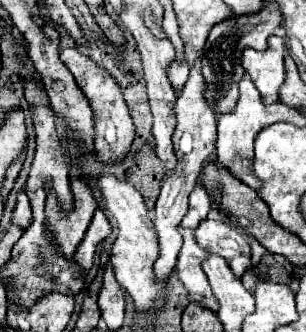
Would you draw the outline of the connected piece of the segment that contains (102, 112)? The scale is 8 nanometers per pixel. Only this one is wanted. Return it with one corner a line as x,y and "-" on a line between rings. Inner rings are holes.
63,49
61,51
61,61
65,61
69,71
75,75
77,85
81,87
81,91
91,101
91,109
93,109
93,117
95,117
95,153
97,153
97,161
101,161
101,163
119,163
119,161
123,161
123,157
129,153
131,143
135,139
135,125
133,125
133,119
129,115
129,109
127,109
127,103
123,99
119,83
115,81
115,77
111,73
107,73
107,69
103,65
99,65
91,57
83,55
79,49

